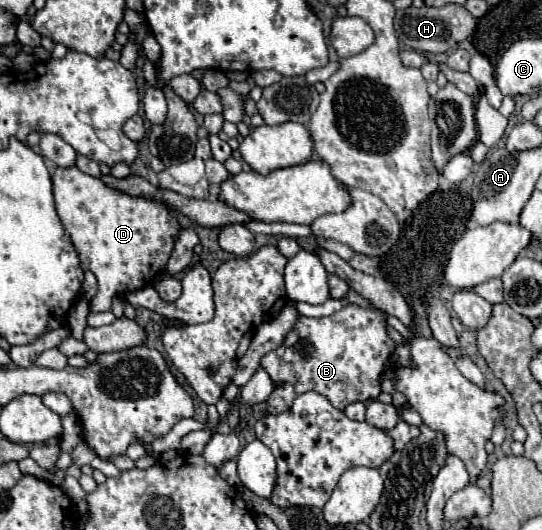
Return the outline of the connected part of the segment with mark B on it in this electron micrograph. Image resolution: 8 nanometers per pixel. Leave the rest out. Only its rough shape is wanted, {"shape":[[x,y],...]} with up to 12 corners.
{"shape":[[380,311],[300,317],[262,357],[268,413],[306,391],[340,411],[380,395]]}

